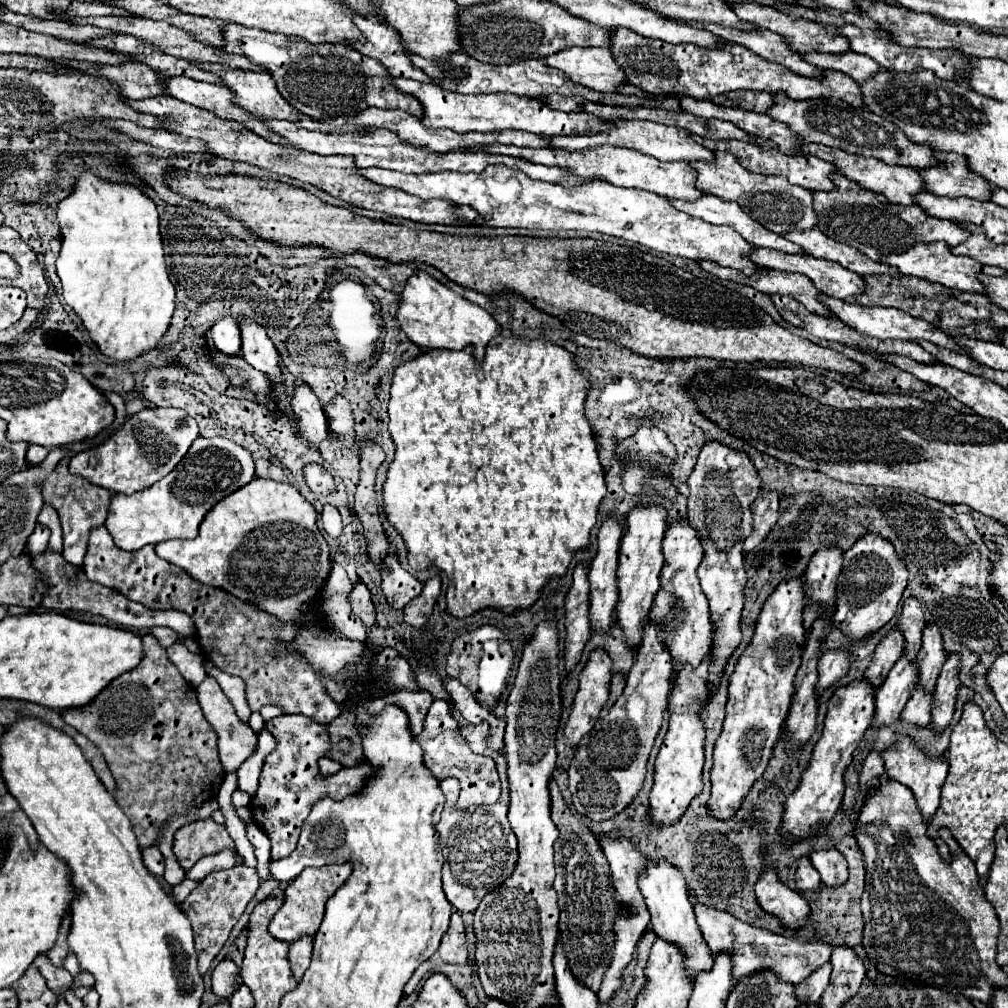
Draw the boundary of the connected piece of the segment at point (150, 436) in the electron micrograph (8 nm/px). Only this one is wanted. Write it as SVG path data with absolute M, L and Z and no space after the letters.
M144 408L132 414L104 444L72 456L68 468L74 476L82 476L94 486L130 496L170 474L198 436L198 424L186 412L176 408Z

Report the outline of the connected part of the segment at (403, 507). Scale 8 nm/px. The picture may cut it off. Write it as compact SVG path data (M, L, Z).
M496 336L488 348L486 358L476 362L472 358L472 348L464 350L428 350L418 356L418 360L408 360L402 364L392 382L392 394L388 404L390 416L390 434L396 442L396 458L390 464L388 478L384 484L384 514L388 522L396 528L396 532L406 542L408 562L420 572L428 566L436 566L448 576L448 614L454 618L472 616L484 608L496 608L504 614L512 614L514 610L530 608L540 590L546 586L550 578L564 576L566 566L572 560L572 554L578 550L586 550L590 546L590 530L596 524L600 502L606 496L604 470L598 460L598 450L594 442L594 434L590 424L584 418L584 400L590 390L588 380L574 368L574 356L570 356L564 348L550 344L548 340L518 340L516 336Z

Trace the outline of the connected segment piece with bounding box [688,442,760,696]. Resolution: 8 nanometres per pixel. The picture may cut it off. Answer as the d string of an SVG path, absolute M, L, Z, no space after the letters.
M710 442L702 448L696 468L688 478L688 522L698 532L698 538L704 546L704 560L698 566L698 578L702 590L710 604L710 616L714 622L712 630L712 646L710 646L710 676L708 688L710 696L720 686L720 678L724 668L732 656L732 652L742 642L740 616L744 608L744 586L746 586L746 570L744 570L744 554L742 544L752 532L752 512L750 506L760 494L760 476L750 464L750 458L744 452L730 450L718 442Z

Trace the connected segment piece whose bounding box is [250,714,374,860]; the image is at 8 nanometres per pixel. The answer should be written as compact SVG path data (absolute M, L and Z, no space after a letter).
M284 714L266 722L266 730L272 732L272 736L276 738L276 748L264 760L260 786L250 806L256 824L266 832L266 836L272 842L272 858L280 860L290 856L290 852L296 848L302 822L306 820L312 804L318 798L330 796L334 800L342 800L358 792L366 776L374 774L374 768L368 764L342 768L338 774L330 778L320 778L318 760L332 748L326 724L318 724L300 714Z

